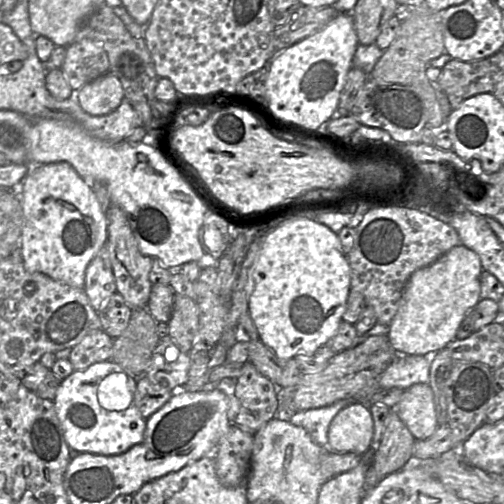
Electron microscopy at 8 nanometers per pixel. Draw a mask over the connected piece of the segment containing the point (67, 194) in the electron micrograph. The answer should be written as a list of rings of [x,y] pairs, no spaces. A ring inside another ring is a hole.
[[[28,161],[26,165],[30,170],[21,181],[23,222],[20,241],[23,266],[30,273],[40,272],[71,287],[83,288],[87,266],[107,242],[106,212],[91,187],[68,162],[39,164]]]

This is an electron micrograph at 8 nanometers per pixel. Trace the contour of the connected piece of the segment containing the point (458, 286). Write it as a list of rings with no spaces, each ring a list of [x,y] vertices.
[[[464,245],[452,247],[428,266],[415,270],[404,285],[395,316],[389,324],[388,342],[397,354],[430,355],[456,338],[466,313],[480,298],[483,271],[477,253]]]

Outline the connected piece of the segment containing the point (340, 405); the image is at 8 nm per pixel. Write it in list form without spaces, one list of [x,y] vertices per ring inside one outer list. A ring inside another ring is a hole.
[[[343,399],[329,406],[298,411],[290,416],[289,422],[305,429],[318,445],[329,447],[328,430],[331,421],[342,409],[354,402]]]

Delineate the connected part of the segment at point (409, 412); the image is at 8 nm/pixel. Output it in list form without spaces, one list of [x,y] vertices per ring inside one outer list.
[[[428,383],[404,390],[395,410],[416,440],[426,440],[438,427],[434,394]]]

